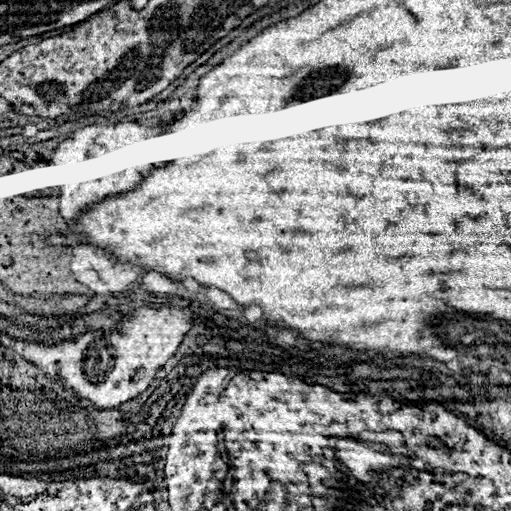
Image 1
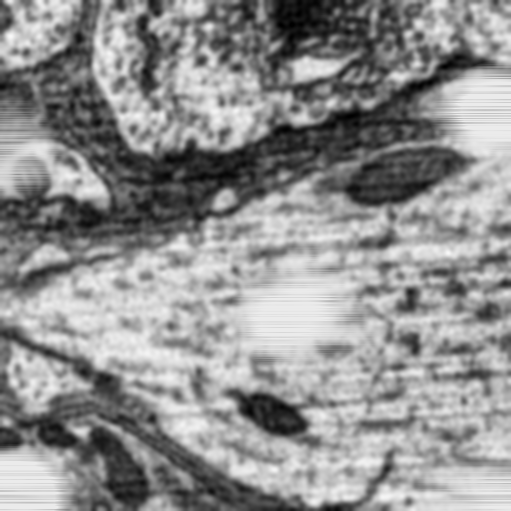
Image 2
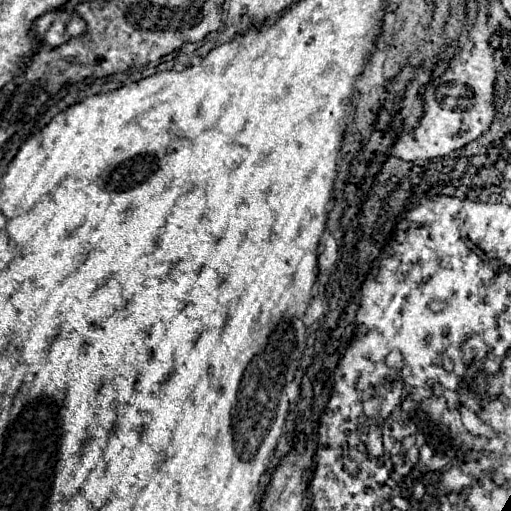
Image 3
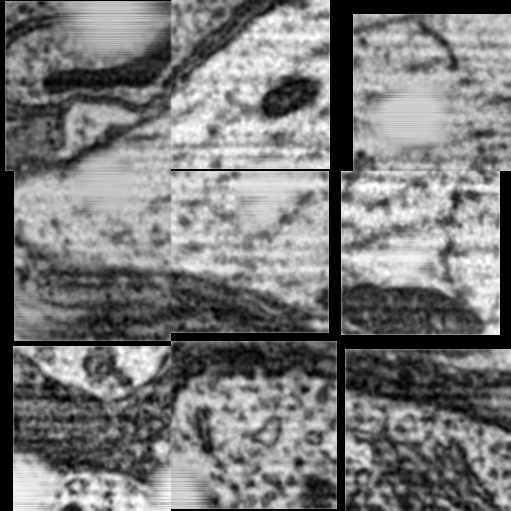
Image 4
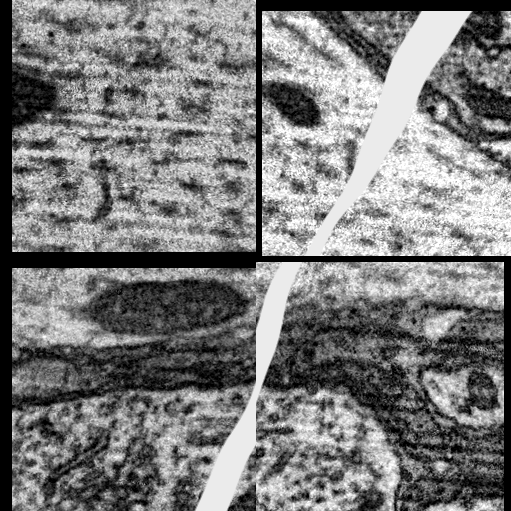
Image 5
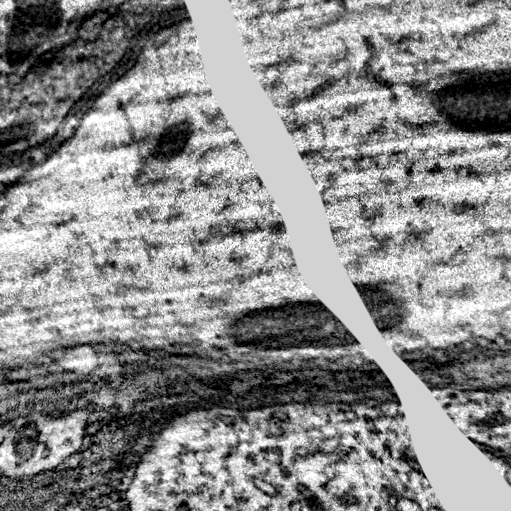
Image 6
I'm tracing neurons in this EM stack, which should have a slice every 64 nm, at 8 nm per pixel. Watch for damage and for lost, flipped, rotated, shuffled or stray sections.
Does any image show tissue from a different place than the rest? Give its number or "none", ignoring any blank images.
none

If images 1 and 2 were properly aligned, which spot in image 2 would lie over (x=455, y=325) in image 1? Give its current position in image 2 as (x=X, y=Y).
(x=393, y=182)

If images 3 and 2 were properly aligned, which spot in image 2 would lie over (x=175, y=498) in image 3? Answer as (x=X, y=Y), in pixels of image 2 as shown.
(x=509, y=202)

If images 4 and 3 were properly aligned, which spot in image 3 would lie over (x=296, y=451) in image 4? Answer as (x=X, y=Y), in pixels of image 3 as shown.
(x=444, y=338)

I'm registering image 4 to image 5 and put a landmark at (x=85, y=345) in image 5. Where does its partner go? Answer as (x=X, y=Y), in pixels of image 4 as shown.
(x=477, y=370)

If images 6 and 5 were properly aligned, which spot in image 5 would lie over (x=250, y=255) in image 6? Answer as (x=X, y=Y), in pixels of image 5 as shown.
(x=230, y=212)

